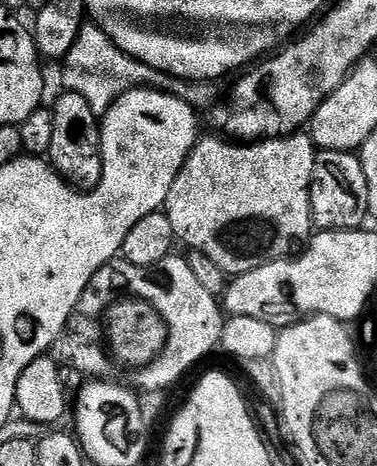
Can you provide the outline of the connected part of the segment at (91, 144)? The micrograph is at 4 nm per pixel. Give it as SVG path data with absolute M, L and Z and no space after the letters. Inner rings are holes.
M62 91L61 97L51 104L55 118L55 135L51 141L51 150L47 160L54 170L70 184L82 192L92 192L103 178L105 157L101 146L102 121L91 110L83 94Z

